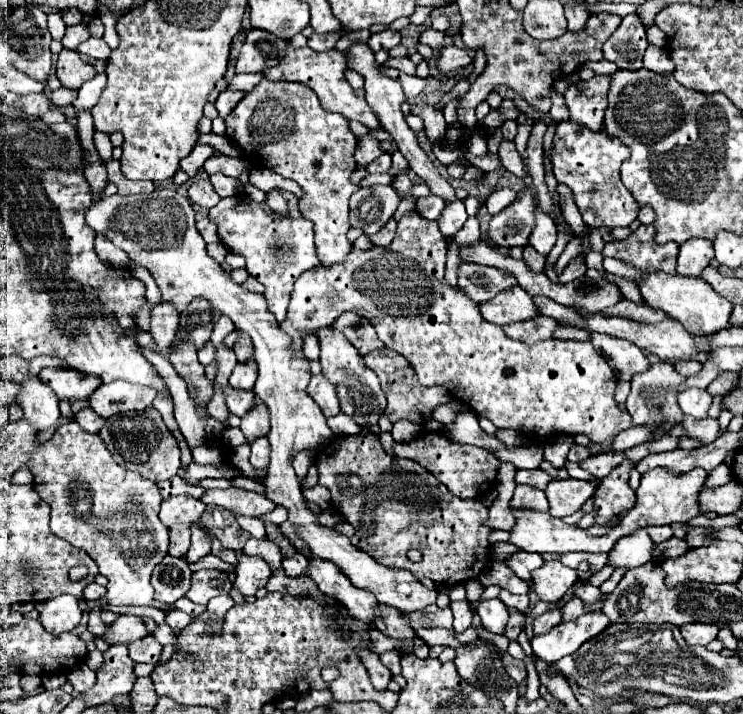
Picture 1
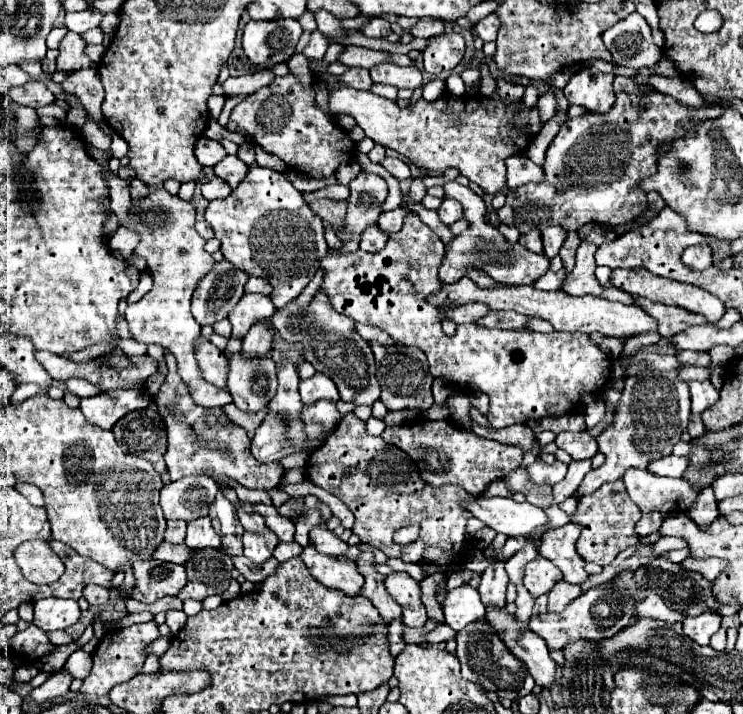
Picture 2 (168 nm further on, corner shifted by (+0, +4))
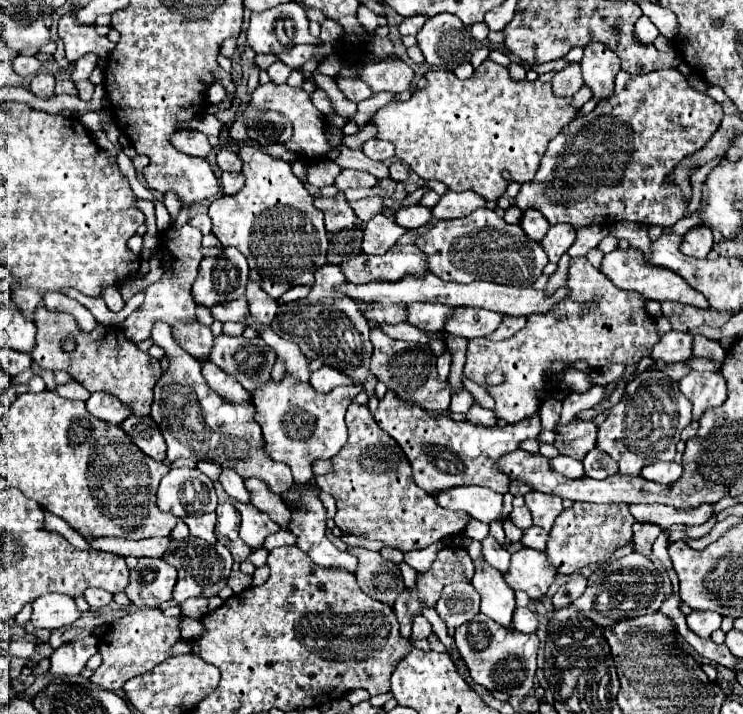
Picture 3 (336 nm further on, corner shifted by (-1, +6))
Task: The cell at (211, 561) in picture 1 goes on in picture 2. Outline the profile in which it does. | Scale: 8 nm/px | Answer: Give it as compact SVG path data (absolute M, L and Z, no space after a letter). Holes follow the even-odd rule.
M164 541L162 545L158 545L158 549L154 553L154 559L162 559L162 561L184 565L186 559L190 559L190 555L194 555L194 549L186 547L186 543L174 545L174 543L166 543Z

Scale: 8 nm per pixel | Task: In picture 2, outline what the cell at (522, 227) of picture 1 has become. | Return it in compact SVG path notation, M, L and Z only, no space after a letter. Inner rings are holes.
M616 77L614 93L620 93L620 99L616 99L610 113L584 113L562 123L546 151L546 183L526 183L508 189L506 205L498 209L502 223L516 227L520 233L528 233L532 229L542 231L550 225L576 231L586 223L616 227L632 221L648 207L646 193L640 191L638 179L656 171L658 145L684 135L698 119L714 119L724 111L718 105L688 109L658 91L652 91L650 97L640 101L640 89L630 77Z

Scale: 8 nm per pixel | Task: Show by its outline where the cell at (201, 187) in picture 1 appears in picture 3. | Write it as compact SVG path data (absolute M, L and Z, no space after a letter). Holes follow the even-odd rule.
M223 173L223 177L221 177L221 189L225 195L237 193L243 185L245 185L243 173Z

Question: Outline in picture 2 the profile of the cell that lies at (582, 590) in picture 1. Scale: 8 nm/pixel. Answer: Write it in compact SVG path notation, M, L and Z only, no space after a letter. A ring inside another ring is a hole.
M566 523L564 527L552 529L542 537L540 555L558 565L564 573L564 581L568 583L584 583L588 573L584 571L584 559L576 553L576 539L580 537L580 529L576 523Z

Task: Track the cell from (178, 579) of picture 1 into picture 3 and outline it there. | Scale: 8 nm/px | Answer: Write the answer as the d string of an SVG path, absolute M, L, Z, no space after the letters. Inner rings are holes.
M145 557L131 569L131 583L125 593L137 607L159 607L161 603L171 601L175 581L175 567L167 565L163 559Z

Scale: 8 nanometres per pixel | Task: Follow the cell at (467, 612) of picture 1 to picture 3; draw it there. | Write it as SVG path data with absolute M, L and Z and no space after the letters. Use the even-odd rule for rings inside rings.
M449 583L437 601L437 613L449 629L457 629L479 613L479 593L471 583Z

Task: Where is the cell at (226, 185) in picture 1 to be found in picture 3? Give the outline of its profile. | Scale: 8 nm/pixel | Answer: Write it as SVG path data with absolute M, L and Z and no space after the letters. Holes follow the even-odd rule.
M221 147L217 151L217 165L221 171L241 171L241 159L227 147Z

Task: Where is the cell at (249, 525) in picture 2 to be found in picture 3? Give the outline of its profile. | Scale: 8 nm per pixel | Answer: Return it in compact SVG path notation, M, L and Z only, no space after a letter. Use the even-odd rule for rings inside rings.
M221 469L219 483L223 485L223 489L227 491L229 497L235 497L237 501L249 503L249 493L247 493L247 489L243 485L243 479L233 469Z

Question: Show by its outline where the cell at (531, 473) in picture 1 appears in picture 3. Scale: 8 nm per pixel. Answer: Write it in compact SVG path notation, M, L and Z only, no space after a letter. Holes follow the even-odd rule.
M555 457L555 459L551 459L551 467L555 471L559 471L561 475L569 477L569 479L581 479L581 477L585 477L583 463L573 459L573 457Z

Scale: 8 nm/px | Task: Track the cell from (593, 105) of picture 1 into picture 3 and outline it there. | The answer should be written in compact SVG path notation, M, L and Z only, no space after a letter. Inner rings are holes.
M591 43L583 49L581 71L585 85L593 91L593 97L607 99L613 93L613 81L621 71L621 61L603 43Z

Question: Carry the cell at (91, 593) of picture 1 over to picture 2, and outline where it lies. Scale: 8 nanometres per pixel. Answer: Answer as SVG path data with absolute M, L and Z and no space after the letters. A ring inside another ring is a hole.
M88 585L84 589L84 597L90 605L102 605L108 601L108 589L106 587L98 587L98 585Z

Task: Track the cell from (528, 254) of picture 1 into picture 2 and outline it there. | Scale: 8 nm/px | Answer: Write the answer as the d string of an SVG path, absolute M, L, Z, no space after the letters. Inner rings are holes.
M530 231L526 235L520 235L520 243L532 253L542 253L542 239L540 239L538 231Z

